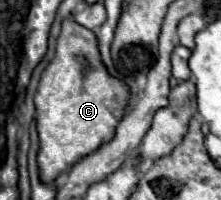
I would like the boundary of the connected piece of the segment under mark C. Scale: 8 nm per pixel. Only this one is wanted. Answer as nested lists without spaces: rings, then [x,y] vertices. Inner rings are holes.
[[[73,18],[63,20],[63,28],[57,38],[57,54],[43,70],[35,92],[39,132],[37,166],[41,182],[51,184],[83,156],[89,156],[101,144],[109,142],[115,136],[119,120],[127,112],[129,96],[129,86],[123,80],[109,76],[105,64],[101,62],[95,34],[77,24]]]

